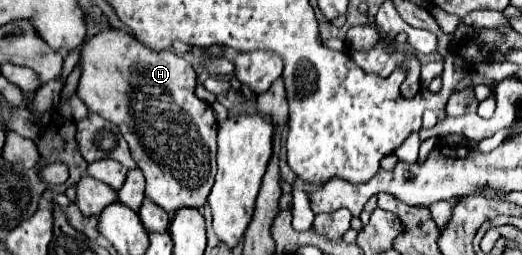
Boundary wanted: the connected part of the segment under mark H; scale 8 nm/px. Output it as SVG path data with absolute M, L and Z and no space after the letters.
M104 29L80 45L80 79L76 95L92 113L116 123L130 145L132 157L146 177L146 197L168 215L180 207L202 207L216 175L218 121L212 107L196 95L196 73L192 65L172 51L152 51L122 29Z

